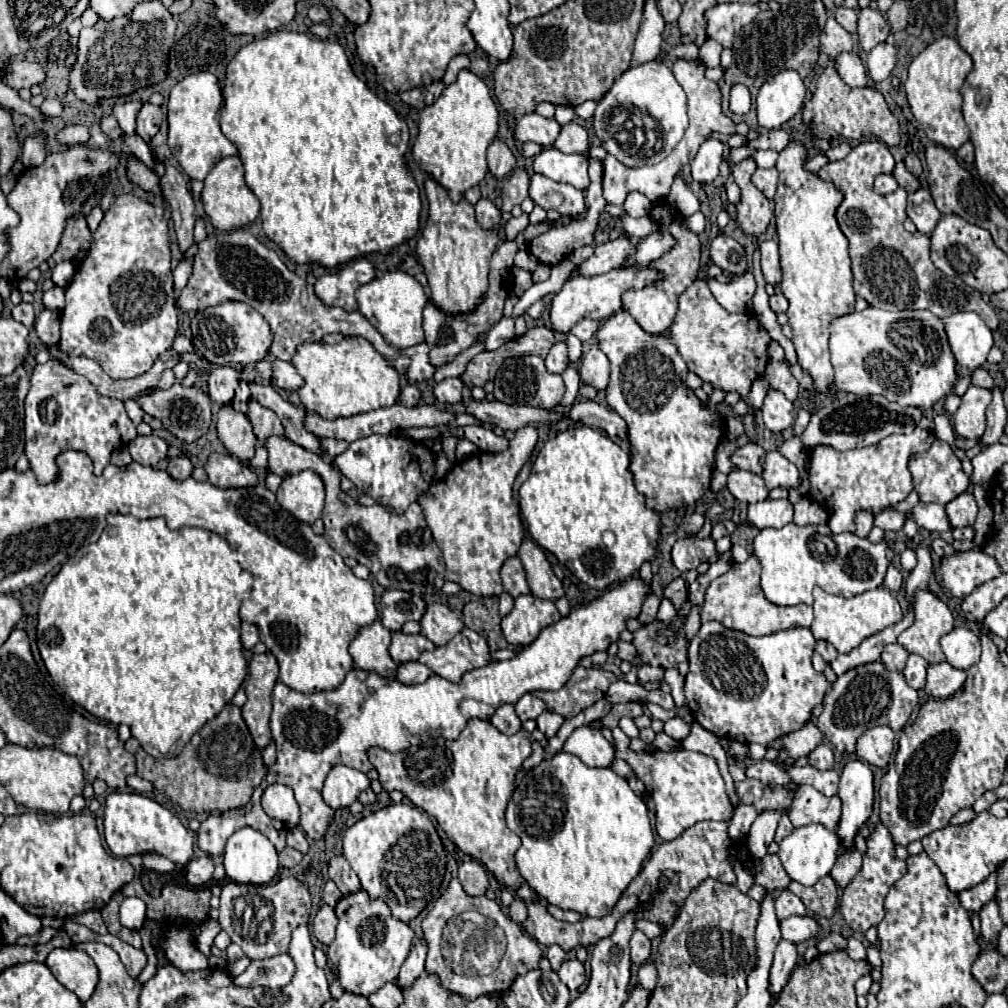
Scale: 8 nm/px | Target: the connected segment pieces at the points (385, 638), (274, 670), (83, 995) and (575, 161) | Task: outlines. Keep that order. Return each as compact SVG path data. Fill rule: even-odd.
M379 619L367 627L361 627L349 645L349 653L355 661L355 667L375 671L387 679L395 679L397 665L387 651L389 641L391 631L387 631Z
M269 651L263 655L253 655L249 663L249 679L245 683L247 703L241 709L243 709L243 719L259 749L265 749L271 741L271 731L269 731L271 691L277 681L277 675L279 675L277 659Z
M75 947L53 949L45 965L51 969L59 983L63 983L79 997L81 1003L93 995L97 985L97 965L85 951Z
M547 147L533 159L533 171L577 189L587 189L589 185L587 155L567 155L555 147Z

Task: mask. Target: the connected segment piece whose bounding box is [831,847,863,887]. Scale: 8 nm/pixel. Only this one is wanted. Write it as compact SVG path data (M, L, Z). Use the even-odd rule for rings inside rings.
M855 847L847 849L843 855L839 855L835 867L831 869L831 877L837 881L837 885L845 887L861 867L861 861L863 861L863 855Z

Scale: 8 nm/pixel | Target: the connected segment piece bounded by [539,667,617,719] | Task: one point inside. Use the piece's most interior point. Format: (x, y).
(586, 686)

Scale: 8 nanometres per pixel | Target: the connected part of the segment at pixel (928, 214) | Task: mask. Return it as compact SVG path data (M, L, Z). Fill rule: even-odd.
M919 187L917 191L907 195L907 217L917 225L917 229L921 233L929 235L933 231L941 213L935 207L927 187Z

